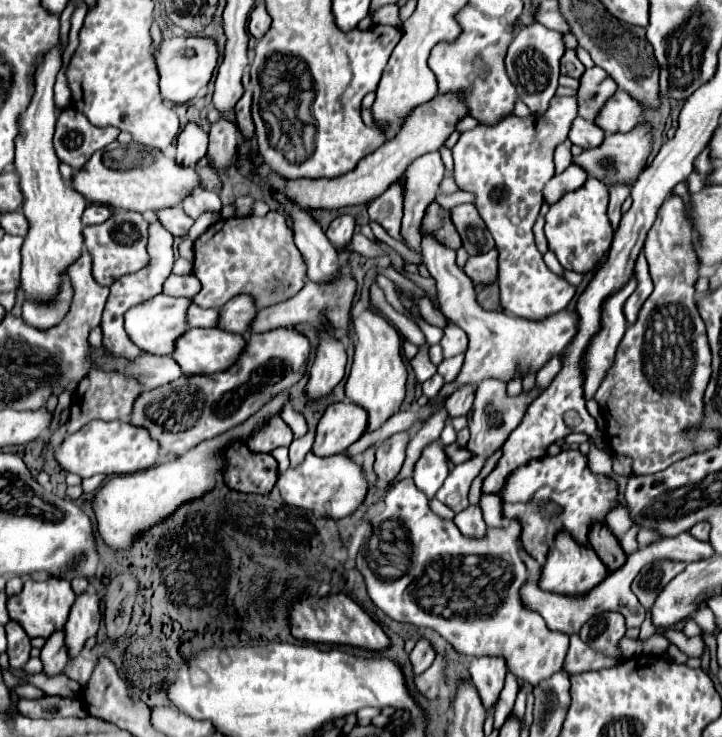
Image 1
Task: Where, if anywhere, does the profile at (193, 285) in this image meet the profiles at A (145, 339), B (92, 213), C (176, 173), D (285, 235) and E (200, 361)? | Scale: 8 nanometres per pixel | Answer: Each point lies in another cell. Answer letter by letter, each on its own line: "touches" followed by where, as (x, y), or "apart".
A: touches (177, 296)
B: apart
C: apart
D: touches (199, 283)
E: apart

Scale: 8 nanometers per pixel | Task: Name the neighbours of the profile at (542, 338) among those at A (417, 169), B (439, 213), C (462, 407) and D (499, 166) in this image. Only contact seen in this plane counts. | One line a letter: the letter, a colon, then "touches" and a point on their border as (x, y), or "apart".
A: touches (420, 241)
B: touches (440, 241)
C: touches (458, 387)
D: touches (532, 319)

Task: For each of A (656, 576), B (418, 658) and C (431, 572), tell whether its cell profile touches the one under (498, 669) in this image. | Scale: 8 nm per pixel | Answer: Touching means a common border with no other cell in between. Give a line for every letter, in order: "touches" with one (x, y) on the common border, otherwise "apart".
A: apart
B: apart
C: touches (494, 656)

